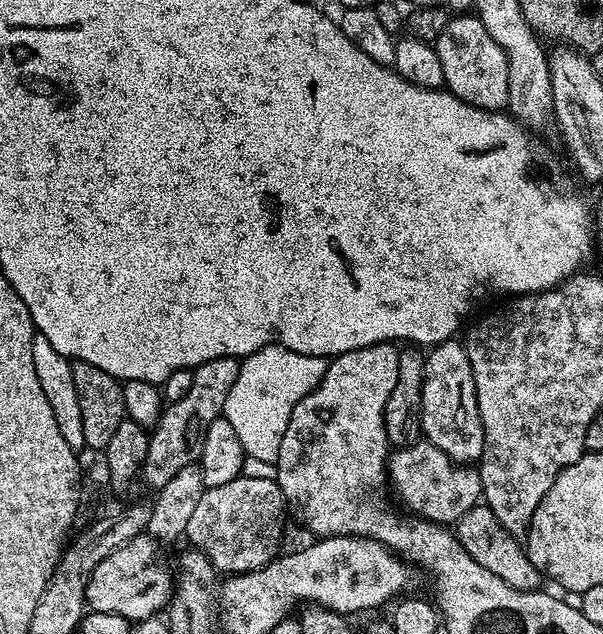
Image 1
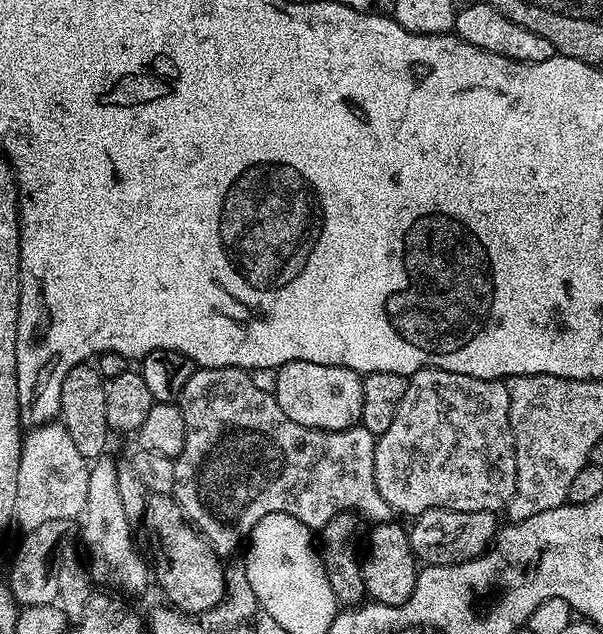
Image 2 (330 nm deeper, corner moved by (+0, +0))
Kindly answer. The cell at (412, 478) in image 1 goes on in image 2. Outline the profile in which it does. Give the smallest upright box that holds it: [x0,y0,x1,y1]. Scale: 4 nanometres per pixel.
[171,366,394,558]

